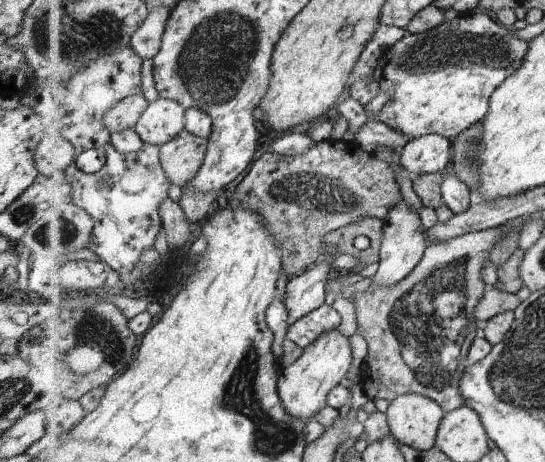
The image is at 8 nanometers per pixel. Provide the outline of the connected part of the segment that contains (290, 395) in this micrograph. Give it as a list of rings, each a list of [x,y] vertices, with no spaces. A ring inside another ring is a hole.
[[[332,330],[305,348],[304,353],[289,367],[282,368],[279,380],[279,393],[288,413],[305,424],[315,421],[315,417],[328,406],[329,393],[340,385],[354,361],[352,344],[349,337],[344,337],[338,330]]]

